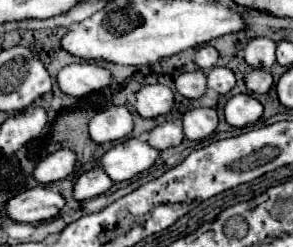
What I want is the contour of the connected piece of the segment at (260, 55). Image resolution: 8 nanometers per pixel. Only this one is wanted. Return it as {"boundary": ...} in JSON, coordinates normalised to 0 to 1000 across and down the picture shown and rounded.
{"boundary":[[[863,154],[836,186],[836,251],[863,275],[925,275],[939,259],[945,178],[918,154]]]}

